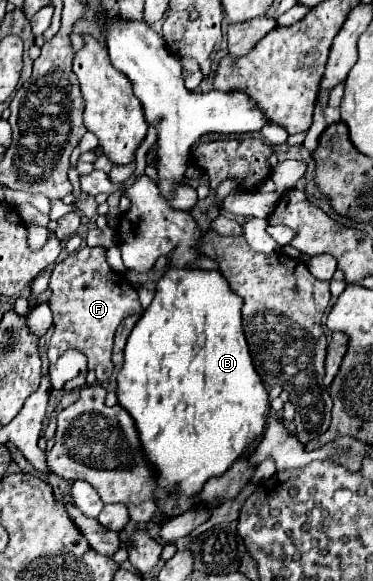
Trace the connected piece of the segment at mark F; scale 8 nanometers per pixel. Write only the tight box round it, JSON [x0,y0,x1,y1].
[48,247,142,381]

